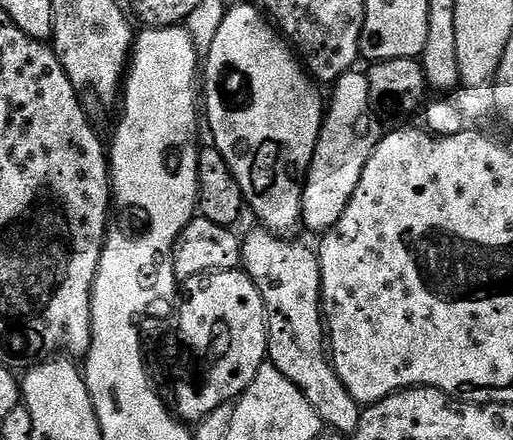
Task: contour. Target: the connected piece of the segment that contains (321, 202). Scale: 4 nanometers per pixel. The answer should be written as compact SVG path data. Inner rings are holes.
M366 72L343 73L332 89L335 90L323 115L323 126L307 169L307 180L303 182L301 199L302 228L312 229L316 235L326 233L345 213L353 191L357 191L357 183L361 183L361 171L365 171L365 163L369 163L369 155L373 155L381 136L380 118L373 112Z

